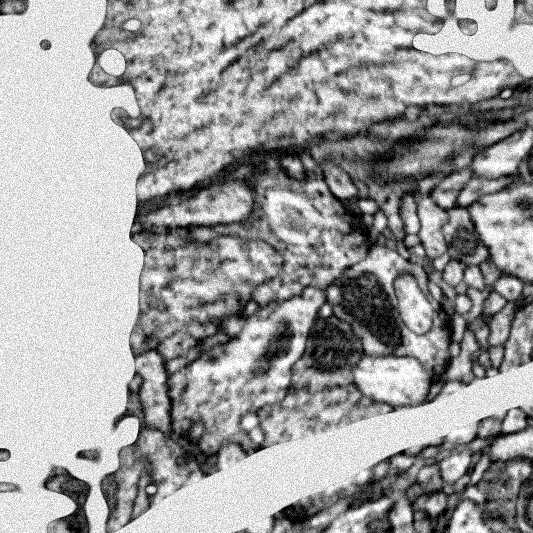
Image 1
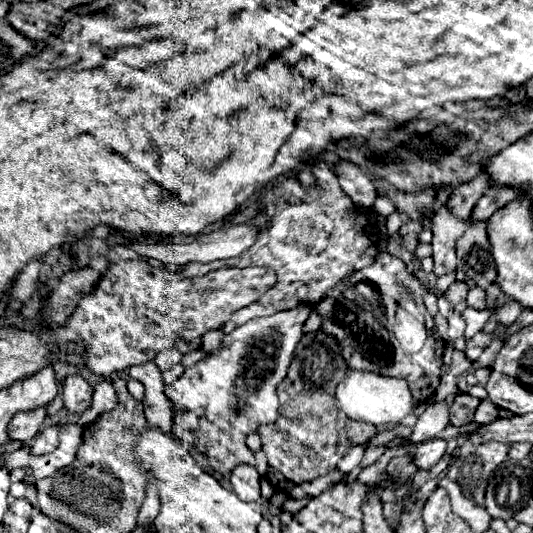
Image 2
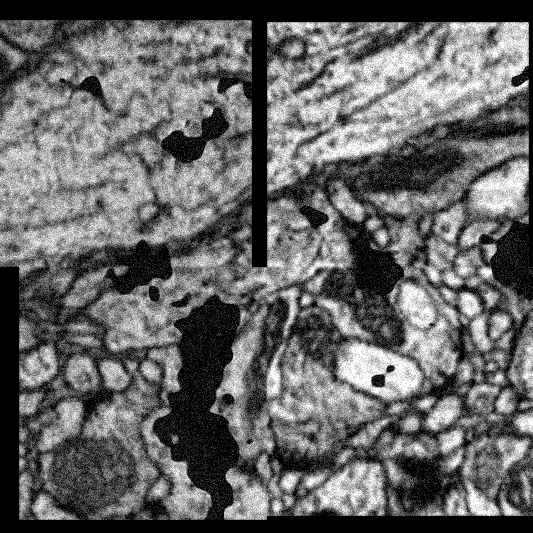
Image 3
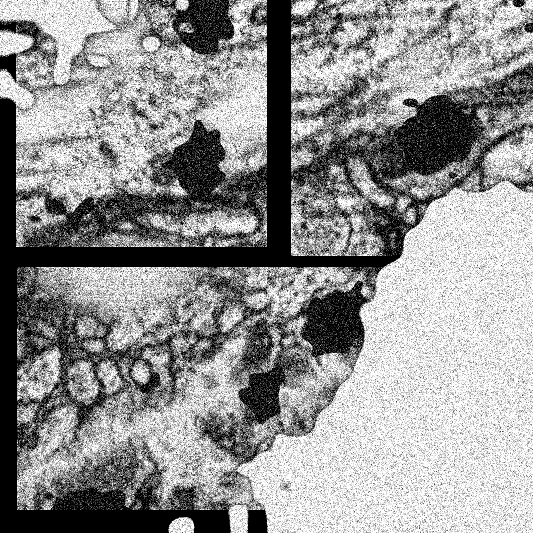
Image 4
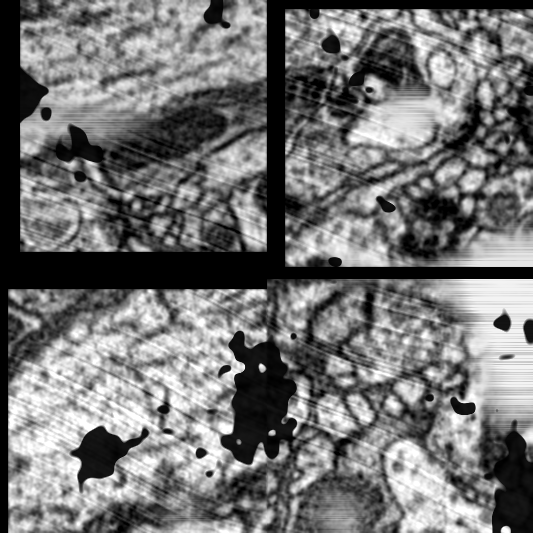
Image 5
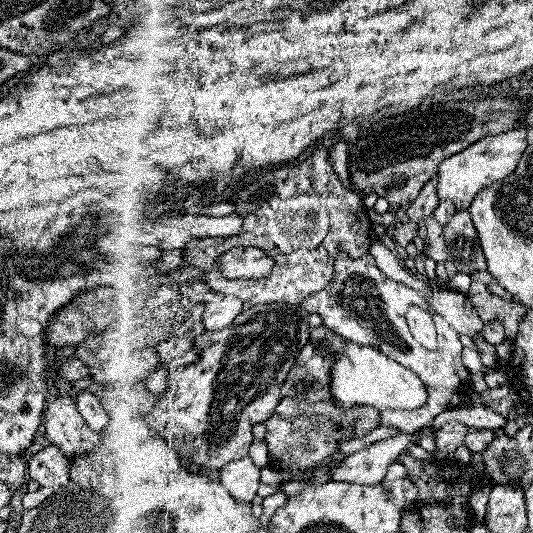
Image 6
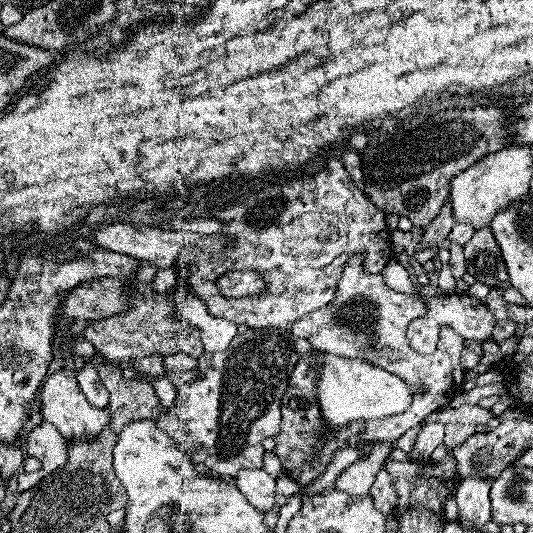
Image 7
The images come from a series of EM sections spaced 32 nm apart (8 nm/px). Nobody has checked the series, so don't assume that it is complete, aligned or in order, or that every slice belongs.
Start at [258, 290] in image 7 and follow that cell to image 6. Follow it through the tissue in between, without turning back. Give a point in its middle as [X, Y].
[241, 264]

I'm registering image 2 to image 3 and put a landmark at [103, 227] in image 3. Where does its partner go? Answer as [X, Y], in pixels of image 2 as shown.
[101, 197]

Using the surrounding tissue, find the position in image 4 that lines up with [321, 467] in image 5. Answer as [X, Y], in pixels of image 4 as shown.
[62, 436]

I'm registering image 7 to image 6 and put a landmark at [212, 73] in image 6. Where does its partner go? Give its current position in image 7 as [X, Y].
[193, 93]

